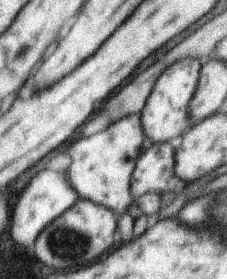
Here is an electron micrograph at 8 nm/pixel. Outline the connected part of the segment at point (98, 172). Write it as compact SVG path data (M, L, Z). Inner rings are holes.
M140 112L123 117L100 132L87 132L83 139L71 144L69 155L73 157L73 169L69 169L69 179L81 198L113 209L113 213L120 216L131 205L129 179L141 157L143 139Z

